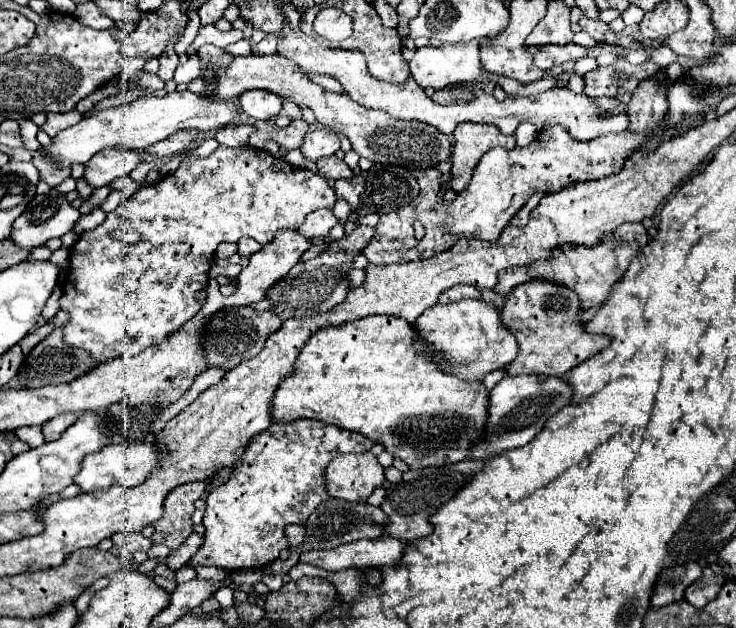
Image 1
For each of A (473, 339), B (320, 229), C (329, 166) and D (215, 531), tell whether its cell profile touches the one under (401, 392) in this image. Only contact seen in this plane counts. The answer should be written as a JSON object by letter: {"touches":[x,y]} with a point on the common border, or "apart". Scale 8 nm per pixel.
{"A":{"touches":[437,362]},"B":"apart","C":"apart","D":{"touches":[328,423]}}

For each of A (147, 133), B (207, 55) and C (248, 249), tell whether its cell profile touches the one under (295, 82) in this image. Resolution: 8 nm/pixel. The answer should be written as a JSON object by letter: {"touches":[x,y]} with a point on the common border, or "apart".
{"A":{"touches":[224,99]},"B":{"touches":[224,67]},"C":"apart"}

